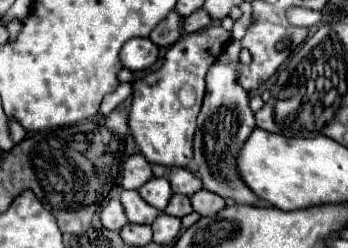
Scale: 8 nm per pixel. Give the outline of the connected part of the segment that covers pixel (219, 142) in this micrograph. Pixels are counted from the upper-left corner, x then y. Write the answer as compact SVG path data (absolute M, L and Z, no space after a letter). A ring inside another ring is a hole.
M213 63L207 71L207 93L203 99L201 113L197 117L197 131L193 143L193 159L197 165L197 175L207 191L221 195L223 199L233 199L239 205L259 205L259 197L245 185L237 169L237 157L249 135L253 133L255 117L249 109L249 95L237 83L237 73L227 63Z

